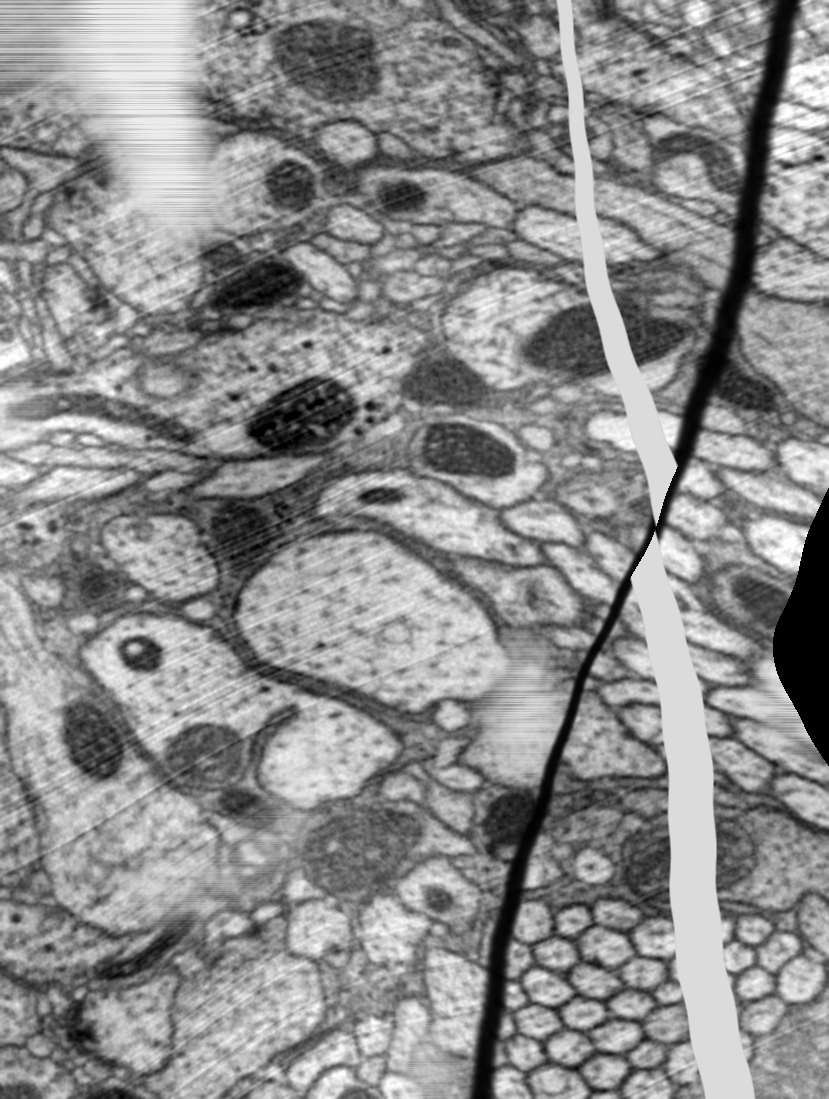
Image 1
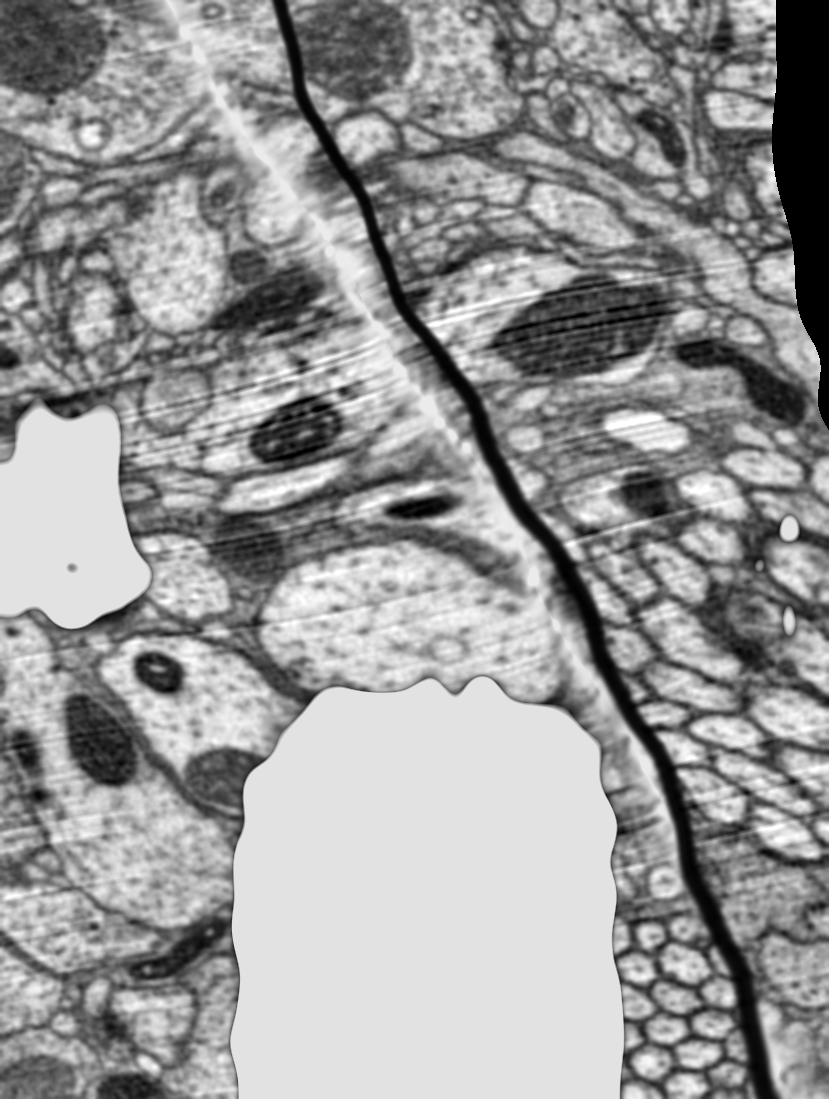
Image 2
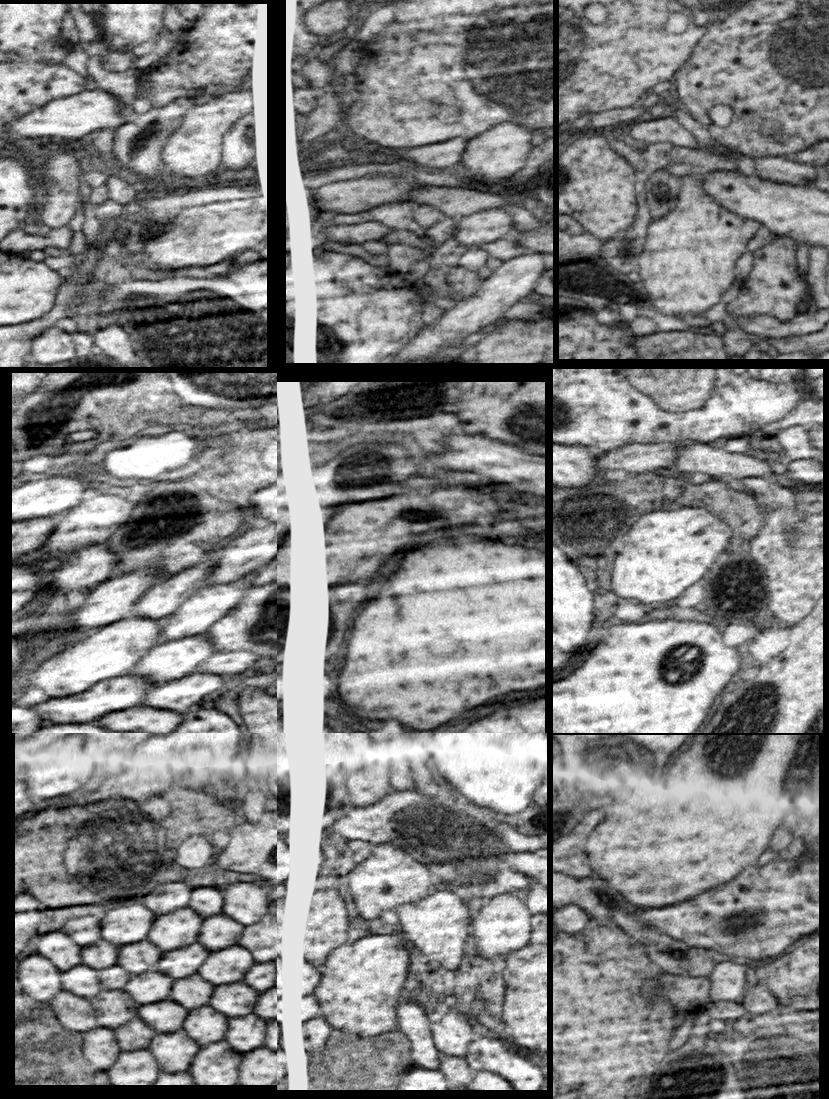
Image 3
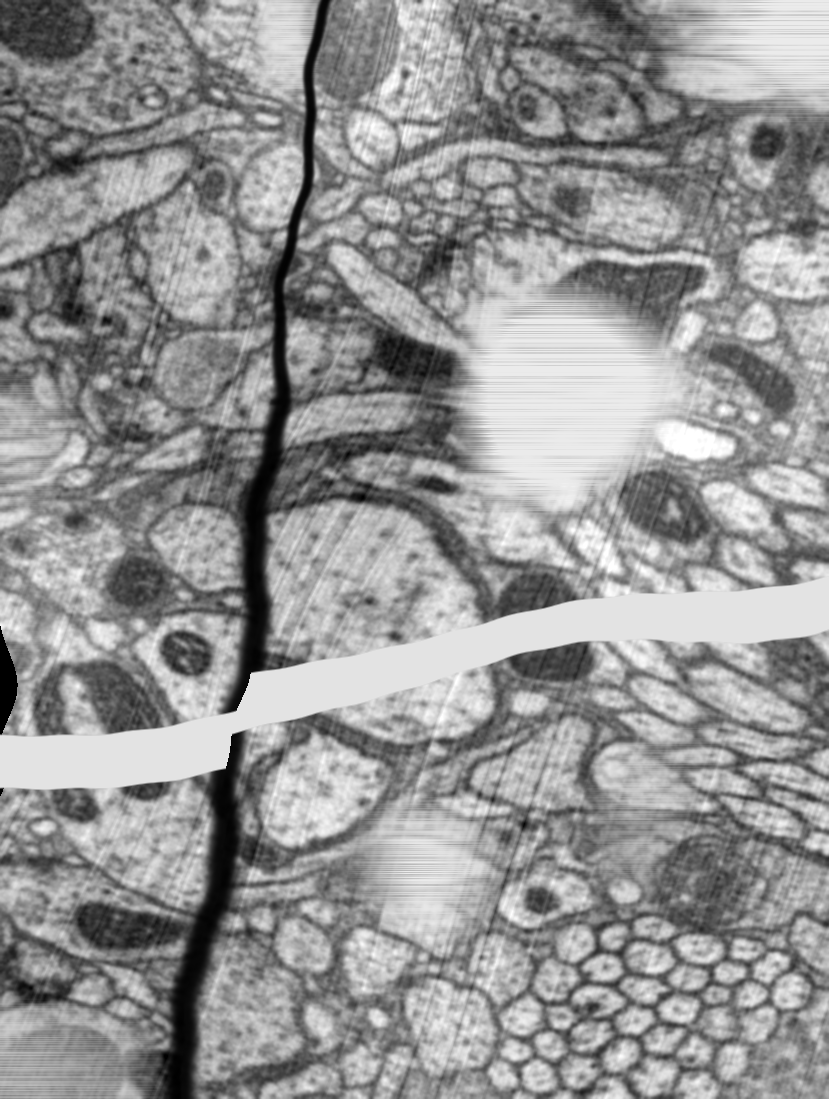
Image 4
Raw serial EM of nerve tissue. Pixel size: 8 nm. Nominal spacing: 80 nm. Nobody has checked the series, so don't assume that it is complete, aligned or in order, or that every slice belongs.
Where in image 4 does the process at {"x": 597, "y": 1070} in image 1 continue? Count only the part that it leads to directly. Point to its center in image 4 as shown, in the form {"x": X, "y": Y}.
{"x": 654, "y": 1078}

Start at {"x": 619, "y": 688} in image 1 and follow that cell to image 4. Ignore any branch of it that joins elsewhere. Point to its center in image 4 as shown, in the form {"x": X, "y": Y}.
{"x": 696, "y": 755}

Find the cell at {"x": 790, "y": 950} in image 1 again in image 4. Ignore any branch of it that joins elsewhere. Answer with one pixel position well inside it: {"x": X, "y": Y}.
{"x": 774, "y": 963}

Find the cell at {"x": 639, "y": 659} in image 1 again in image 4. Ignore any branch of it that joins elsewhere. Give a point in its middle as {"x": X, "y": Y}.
{"x": 756, "y": 745}

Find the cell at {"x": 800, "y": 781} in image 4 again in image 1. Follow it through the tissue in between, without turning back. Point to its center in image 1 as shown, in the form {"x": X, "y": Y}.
{"x": 751, "y": 703}

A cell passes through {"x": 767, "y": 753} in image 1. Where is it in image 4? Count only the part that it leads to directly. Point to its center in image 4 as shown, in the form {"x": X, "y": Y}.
{"x": 822, "y": 816}

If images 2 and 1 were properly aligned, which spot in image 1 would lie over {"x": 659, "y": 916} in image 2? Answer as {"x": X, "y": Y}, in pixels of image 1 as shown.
{"x": 580, "y": 898}

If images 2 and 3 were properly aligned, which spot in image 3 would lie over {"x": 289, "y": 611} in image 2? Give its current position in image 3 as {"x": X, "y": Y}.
{"x": 564, "y": 593}

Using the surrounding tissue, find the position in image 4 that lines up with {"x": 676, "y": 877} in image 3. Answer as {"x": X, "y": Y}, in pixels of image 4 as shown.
{"x": 184, "y": 895}

